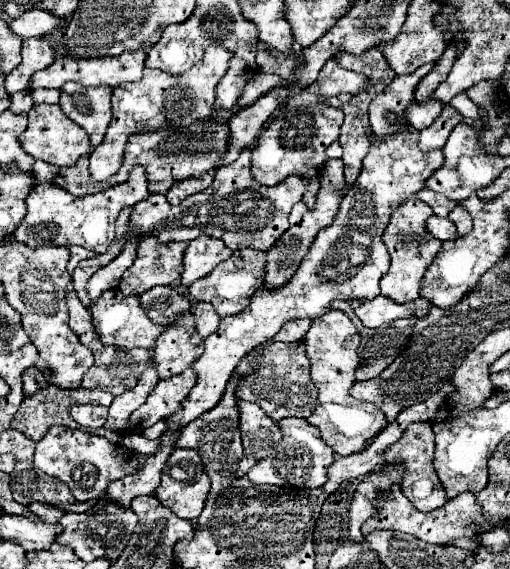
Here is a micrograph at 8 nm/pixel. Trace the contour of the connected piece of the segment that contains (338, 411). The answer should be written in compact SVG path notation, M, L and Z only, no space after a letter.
M330 310L328 314L312 320L312 326L304 336L304 344L310 358L310 378L318 388L318 406L306 420L320 430L324 442L330 444L338 456L348 456L360 450L366 440L374 438L386 426L384 414L376 404L350 396L350 388L356 382L354 372L362 364L362 358L358 356L360 334L344 312Z

